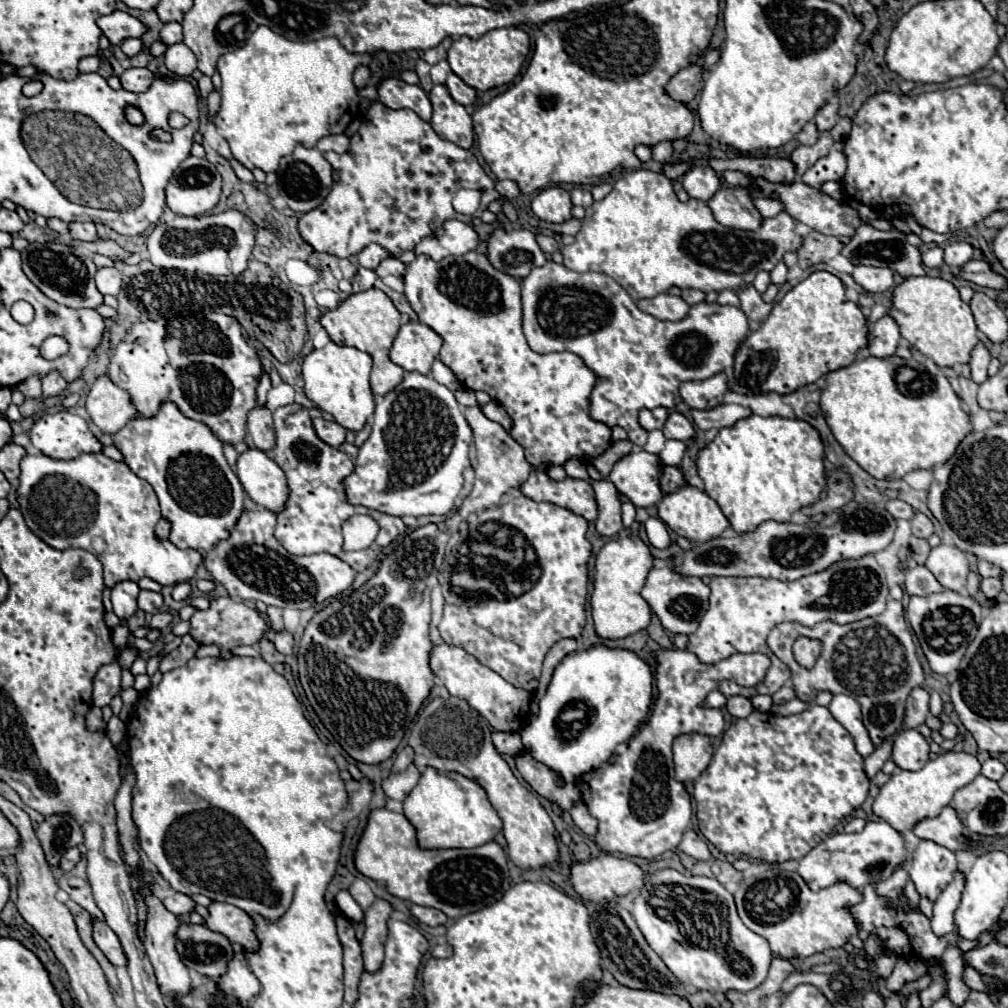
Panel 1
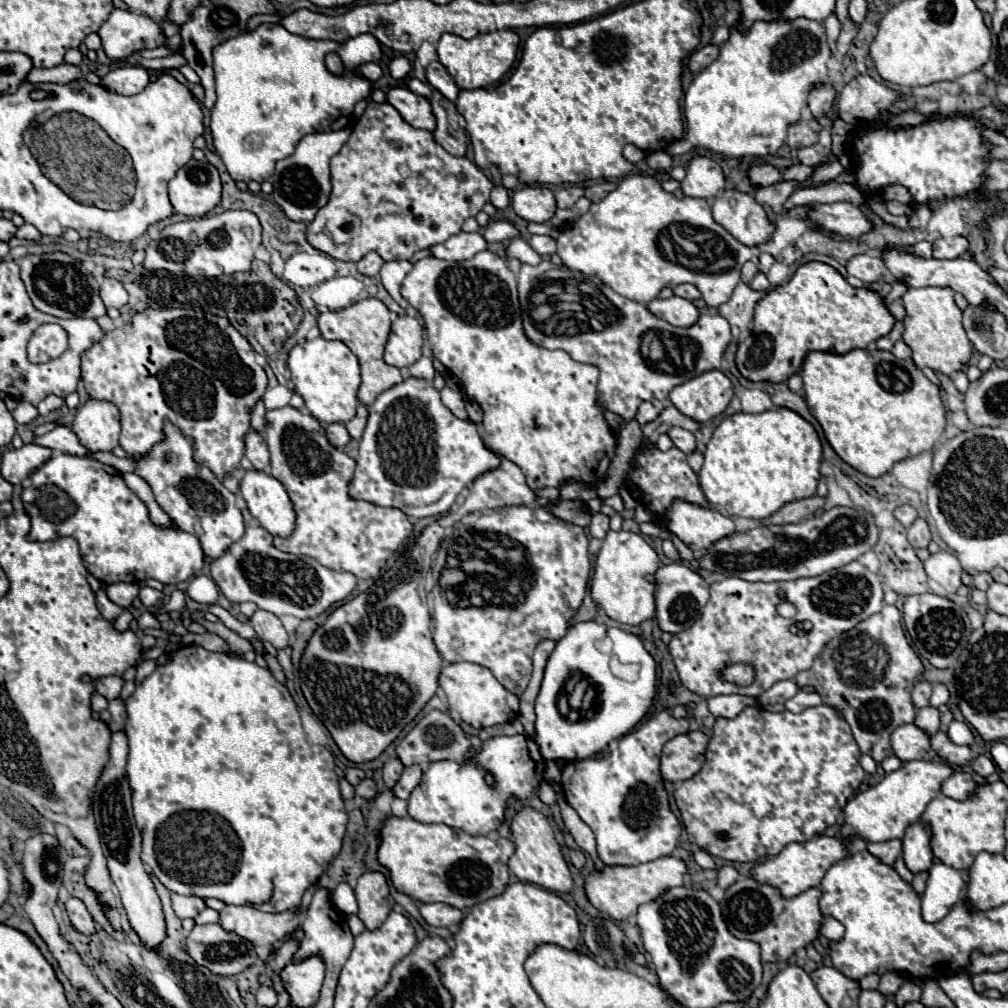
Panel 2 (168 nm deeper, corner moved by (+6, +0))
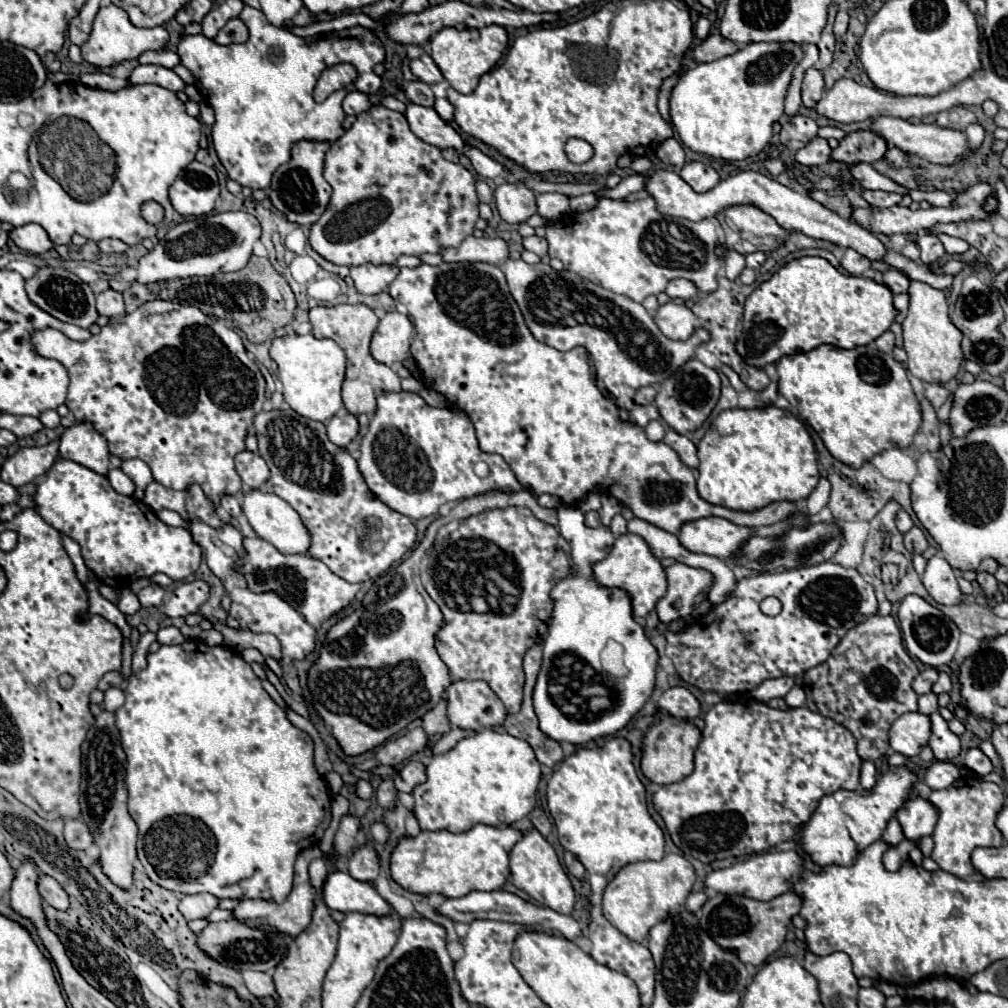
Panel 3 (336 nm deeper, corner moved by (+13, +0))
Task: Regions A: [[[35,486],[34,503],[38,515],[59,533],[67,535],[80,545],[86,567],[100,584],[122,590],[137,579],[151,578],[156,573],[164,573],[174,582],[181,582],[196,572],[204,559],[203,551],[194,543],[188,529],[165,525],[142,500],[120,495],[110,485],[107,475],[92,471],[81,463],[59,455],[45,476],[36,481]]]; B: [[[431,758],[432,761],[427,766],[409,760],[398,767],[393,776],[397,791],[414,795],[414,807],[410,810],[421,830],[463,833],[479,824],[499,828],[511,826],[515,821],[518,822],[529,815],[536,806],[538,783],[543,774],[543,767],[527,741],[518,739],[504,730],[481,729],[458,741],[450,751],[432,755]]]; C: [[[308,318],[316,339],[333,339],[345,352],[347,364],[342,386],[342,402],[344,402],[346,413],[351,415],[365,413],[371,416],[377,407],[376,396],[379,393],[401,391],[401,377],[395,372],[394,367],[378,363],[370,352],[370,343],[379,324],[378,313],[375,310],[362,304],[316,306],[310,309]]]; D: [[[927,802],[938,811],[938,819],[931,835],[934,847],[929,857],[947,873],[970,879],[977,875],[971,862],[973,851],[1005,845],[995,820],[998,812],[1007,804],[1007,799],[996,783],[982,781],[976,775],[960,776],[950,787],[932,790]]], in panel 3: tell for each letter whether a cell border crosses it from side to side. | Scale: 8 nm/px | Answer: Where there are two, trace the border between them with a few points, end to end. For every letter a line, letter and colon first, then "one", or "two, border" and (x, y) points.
A: one
B: two, border (426, 766), (425, 779), (411, 793)
C: one
D: one

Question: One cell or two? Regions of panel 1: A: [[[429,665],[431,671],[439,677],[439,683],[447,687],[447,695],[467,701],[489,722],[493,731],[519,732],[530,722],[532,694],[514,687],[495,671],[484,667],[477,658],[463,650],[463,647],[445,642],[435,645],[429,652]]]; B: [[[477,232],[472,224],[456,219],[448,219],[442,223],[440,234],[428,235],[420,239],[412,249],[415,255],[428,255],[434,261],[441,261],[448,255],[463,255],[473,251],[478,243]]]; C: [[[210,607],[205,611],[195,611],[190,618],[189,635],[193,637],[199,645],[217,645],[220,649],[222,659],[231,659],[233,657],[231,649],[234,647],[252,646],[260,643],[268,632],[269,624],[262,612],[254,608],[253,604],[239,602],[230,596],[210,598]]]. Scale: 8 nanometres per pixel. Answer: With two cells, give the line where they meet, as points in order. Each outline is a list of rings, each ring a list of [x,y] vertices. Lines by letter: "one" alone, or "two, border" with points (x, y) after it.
A: one
B: one
C: one

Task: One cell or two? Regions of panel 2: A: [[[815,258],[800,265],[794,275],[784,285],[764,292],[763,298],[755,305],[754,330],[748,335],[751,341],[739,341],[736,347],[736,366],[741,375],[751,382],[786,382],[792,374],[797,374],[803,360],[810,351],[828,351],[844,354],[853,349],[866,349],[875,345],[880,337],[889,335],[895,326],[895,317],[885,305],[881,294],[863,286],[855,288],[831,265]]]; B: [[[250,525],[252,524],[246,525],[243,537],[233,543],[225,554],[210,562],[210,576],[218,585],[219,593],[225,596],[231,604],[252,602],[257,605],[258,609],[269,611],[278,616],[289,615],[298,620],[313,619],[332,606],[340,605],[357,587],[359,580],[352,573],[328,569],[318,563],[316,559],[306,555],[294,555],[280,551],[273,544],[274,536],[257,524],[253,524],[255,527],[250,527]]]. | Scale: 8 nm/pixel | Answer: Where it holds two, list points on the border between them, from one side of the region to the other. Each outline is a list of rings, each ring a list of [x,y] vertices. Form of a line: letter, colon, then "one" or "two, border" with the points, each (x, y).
A: one
B: one

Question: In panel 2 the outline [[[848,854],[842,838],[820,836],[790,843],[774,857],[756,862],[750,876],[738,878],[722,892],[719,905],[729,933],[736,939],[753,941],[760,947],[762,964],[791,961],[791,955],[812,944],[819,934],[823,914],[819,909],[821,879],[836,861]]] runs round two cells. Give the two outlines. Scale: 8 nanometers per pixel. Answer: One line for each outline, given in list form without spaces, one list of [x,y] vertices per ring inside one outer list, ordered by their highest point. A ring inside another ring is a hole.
[[[821,834],[810,841],[790,843],[774,857],[764,858],[764,860],[756,862],[749,873],[751,878],[757,880],[757,883],[776,887],[781,895],[785,896],[785,899],[789,899],[811,887],[820,888],[821,879],[825,876],[825,872],[836,861],[845,858],[847,854],[848,848],[842,838],[826,837],[826,835]]]
[[[743,876],[724,890],[722,895],[725,897],[720,897],[719,905],[729,933],[736,939],[757,943],[762,964],[791,961],[791,955],[797,949],[803,951],[819,934],[824,916],[818,904],[822,895],[820,888],[811,887],[795,897],[785,899],[776,887],[757,883],[751,876]]]

